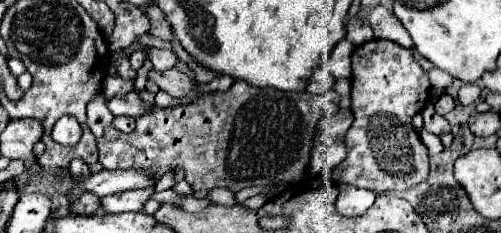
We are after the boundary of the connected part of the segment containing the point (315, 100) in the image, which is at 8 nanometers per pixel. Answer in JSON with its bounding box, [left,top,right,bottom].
[88,80,338,192]

